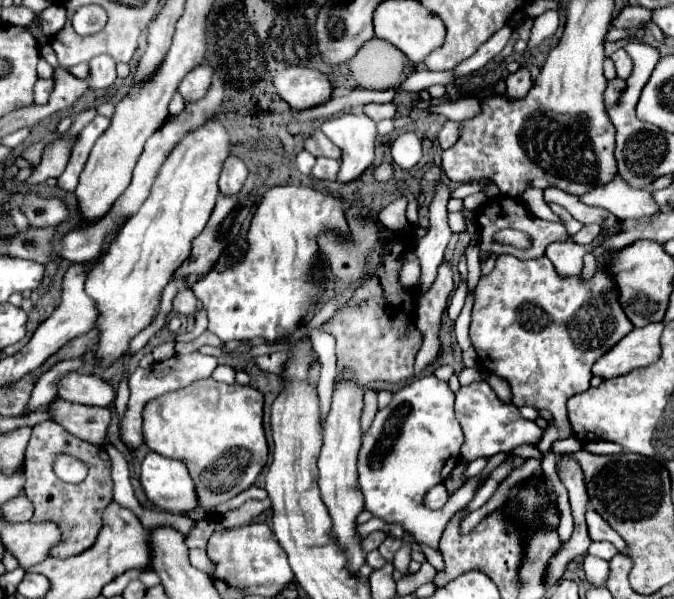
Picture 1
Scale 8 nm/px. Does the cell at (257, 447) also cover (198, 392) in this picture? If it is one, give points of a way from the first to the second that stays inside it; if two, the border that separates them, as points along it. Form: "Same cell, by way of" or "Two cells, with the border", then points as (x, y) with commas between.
Same cell, by way of (240, 436)

